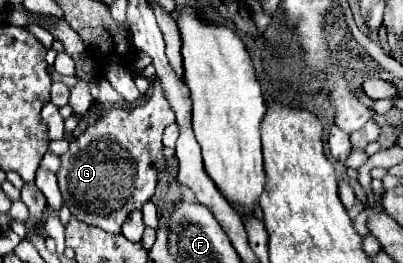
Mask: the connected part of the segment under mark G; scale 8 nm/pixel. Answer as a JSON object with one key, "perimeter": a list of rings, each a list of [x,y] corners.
{"perimeter":[[[154,77],[152,95],[144,105],[124,107],[124,109],[116,105],[108,109],[102,115],[102,119],[98,119],[94,125],[88,125],[86,131],[78,135],[70,143],[70,149],[60,157],[62,165],[58,171],[58,185],[72,215],[88,225],[106,229],[110,233],[120,233],[126,213],[130,213],[132,209],[140,209],[154,195],[158,173],[164,169],[166,163],[166,157],[162,153],[162,131],[174,121],[176,121],[176,113],[164,95],[162,83],[158,81],[158,77]]]}

